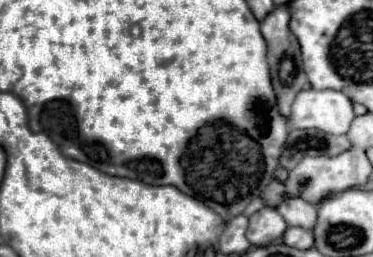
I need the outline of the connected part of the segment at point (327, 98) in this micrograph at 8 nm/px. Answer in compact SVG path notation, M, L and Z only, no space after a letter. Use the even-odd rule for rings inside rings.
M305 89L297 93L291 107L291 127L297 129L319 129L331 135L343 135L349 131L355 119L349 97L341 91Z

